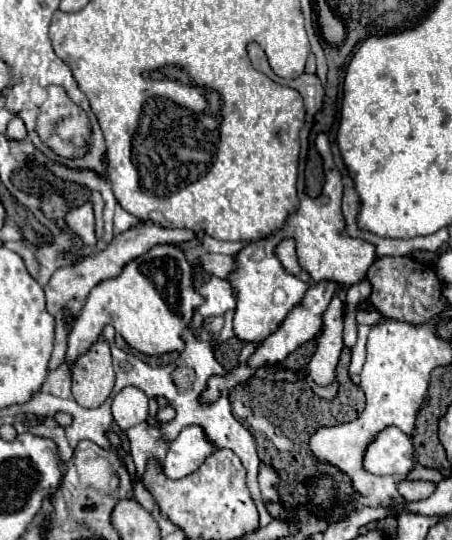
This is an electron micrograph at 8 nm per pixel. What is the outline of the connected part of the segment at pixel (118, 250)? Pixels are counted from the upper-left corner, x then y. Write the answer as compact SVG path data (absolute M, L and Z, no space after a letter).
M146 222L144 228L130 228L126 232L122 232L120 236L116 236L110 246L94 256L88 256L86 260L74 264L74 266L66 266L66 268L58 268L50 282L46 284L44 288L44 294L46 294L46 310L50 310L50 314L54 316L56 320L56 340L54 340L54 352L52 352L52 358L50 358L50 364L48 368L50 370L56 370L64 360L66 360L66 344L68 344L68 326L64 322L64 308L70 308L70 312L74 316L80 314L80 308L84 306L84 300L86 296L90 294L90 290L104 278L112 278L112 276L118 276L122 266L128 264L130 260L142 256L144 252L148 252L152 246L156 244L164 244L164 242L186 242L186 240L192 240L194 238L194 232L192 230L176 230L176 228L162 228L162 226L156 226L152 222Z

